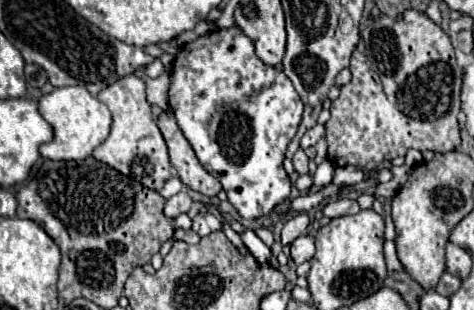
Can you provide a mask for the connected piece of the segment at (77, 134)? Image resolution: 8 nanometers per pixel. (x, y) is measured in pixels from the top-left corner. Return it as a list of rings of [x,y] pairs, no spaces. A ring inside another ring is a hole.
[[[84,86],[54,88],[50,94],[40,98],[38,110],[42,118],[54,128],[54,140],[50,144],[40,146],[42,158],[84,160],[86,156],[92,156],[94,148],[100,146],[110,134],[110,124],[112,124],[110,110],[96,96],[92,96]]]

